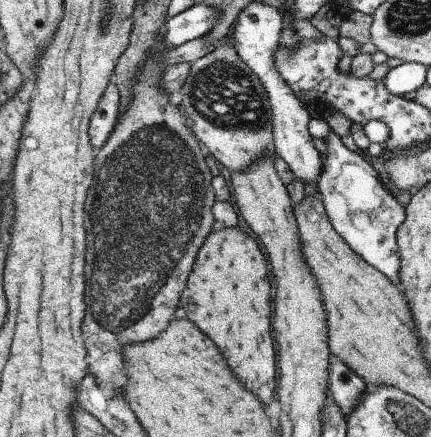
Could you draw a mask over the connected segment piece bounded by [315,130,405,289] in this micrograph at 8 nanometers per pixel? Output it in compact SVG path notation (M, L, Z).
M333 130L328 139L324 139L328 147L326 162L323 164L322 174L317 180L315 190L325 206L328 218L336 232L366 261L385 274L398 288L402 288L399 277L400 257L397 245L397 230L404 222L405 207L381 183L378 165L369 164L360 154L350 151L341 142Z

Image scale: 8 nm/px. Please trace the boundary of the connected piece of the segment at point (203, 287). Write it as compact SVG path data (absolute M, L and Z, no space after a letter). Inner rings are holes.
M238 226L218 228L214 230L214 234L206 238L204 246L198 252L194 270L182 292L180 304L184 306L186 316L206 336L210 336L216 342L228 366L234 370L234 374L238 374L246 390L254 392L264 404L270 404L274 390L276 390L276 352L274 352L272 324L270 324L272 304L270 304L270 278L266 266L268 266L268 261L264 258L260 246L248 233Z

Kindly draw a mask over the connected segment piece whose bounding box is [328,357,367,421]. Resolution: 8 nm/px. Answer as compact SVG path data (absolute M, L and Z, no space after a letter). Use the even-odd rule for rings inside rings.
M332 357L329 364L329 394L346 421L367 392L367 383L340 359Z

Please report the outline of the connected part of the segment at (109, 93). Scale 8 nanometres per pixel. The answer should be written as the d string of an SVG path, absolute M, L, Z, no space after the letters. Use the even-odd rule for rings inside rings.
M111 82L89 122L89 139L97 151L102 148L115 129L115 124L119 120L119 102L119 90L116 83Z

